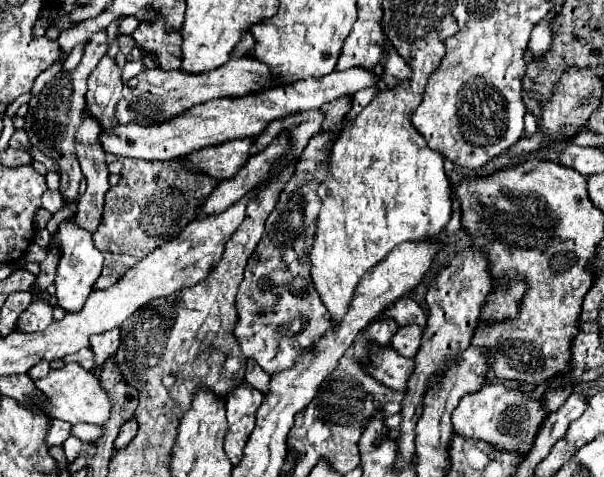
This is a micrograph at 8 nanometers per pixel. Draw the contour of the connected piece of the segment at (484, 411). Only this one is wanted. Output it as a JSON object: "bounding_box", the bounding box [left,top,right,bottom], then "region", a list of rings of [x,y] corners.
{"bounding_box":[453,383,545,455],"region":[[[485,383],[481,391],[465,395],[457,409],[453,411],[453,427],[459,437],[479,439],[495,449],[503,449],[507,453],[527,455],[533,449],[533,441],[545,423],[545,407],[541,401],[525,397],[519,389],[507,389],[505,385]]]}

